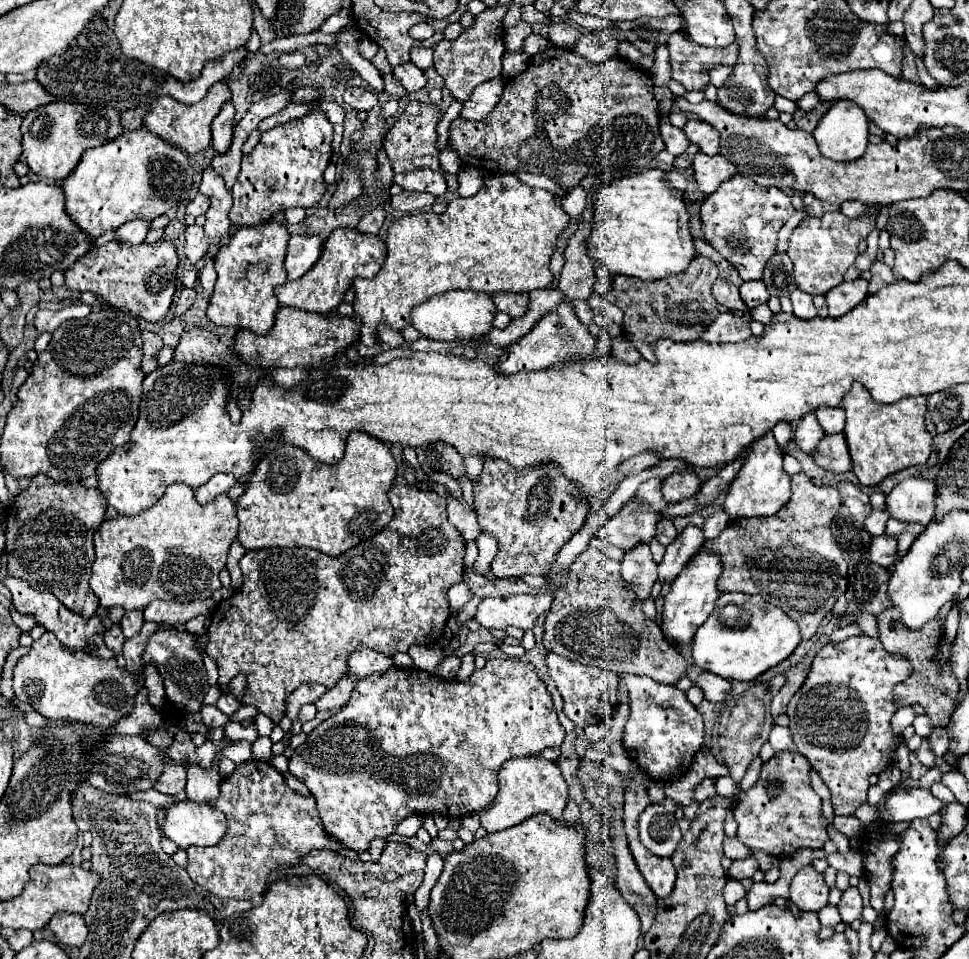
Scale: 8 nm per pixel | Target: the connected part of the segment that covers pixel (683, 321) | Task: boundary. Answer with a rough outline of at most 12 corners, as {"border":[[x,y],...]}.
{"border":[[697,256],[653,282],[615,276],[603,298],[655,362],[659,338],[697,340],[719,316],[719,270]]}

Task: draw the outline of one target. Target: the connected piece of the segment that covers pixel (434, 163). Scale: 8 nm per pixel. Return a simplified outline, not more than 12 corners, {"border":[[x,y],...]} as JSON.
{"border":[[409,102],[385,136],[395,172],[439,168],[441,110]]}

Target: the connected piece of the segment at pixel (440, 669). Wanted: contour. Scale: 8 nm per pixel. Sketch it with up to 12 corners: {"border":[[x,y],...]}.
{"border":[[447,656],[435,674],[443,680],[455,680],[461,658]]}

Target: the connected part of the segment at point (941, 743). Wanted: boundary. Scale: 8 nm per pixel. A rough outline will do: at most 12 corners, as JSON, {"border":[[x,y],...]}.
{"border":[[935,728],[929,742],[935,756],[949,748],[945,728]]}

